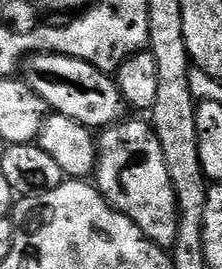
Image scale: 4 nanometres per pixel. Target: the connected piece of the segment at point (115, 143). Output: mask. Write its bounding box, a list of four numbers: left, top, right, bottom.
[94,118,179,249]

